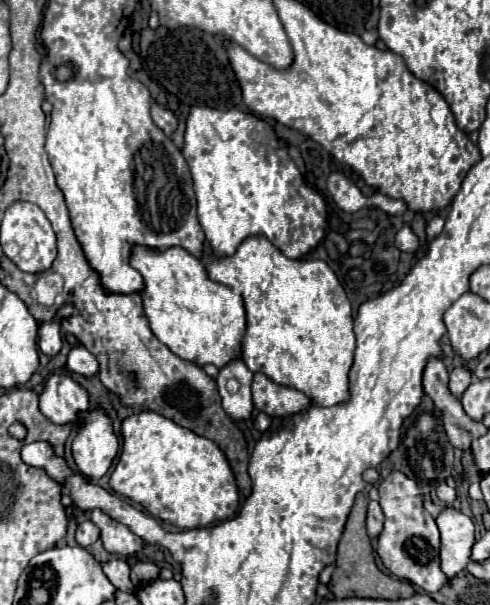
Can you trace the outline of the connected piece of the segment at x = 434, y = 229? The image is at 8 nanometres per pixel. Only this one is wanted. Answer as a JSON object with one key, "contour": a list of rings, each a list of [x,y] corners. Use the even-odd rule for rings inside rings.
{"contour":[[[435,215],[435,217],[429,221],[429,225],[427,225],[427,239],[429,239],[429,241],[435,239],[435,237],[441,233],[443,223],[445,223],[445,219],[443,219],[441,215]]]}

